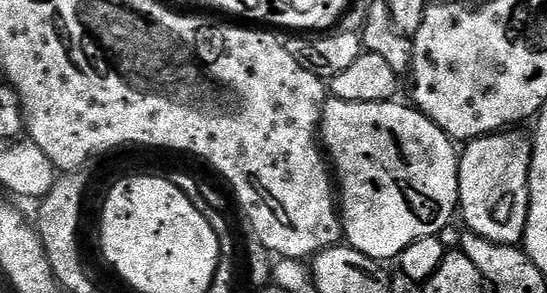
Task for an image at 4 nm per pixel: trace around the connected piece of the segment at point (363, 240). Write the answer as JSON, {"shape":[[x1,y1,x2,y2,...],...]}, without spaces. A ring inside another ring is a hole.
{"shape":[[335,97,329,98,324,104,324,118,321,120,319,138,322,140,323,150,326,152,327,158,330,160,330,167,334,172,335,182,338,184,338,210,342,220,342,235,346,240,347,246,352,247,355,251,366,253,366,257,370,257,371,259,378,259,381,261,389,261,388,259,395,260,405,249,407,249,407,247,414,245,414,241,425,239,431,235,439,236,441,233,444,233,440,231,446,230,447,227,451,225,452,218,457,218,458,215,458,208,460,206,460,161,458,158,458,151,455,151,455,149,452,148,455,147,453,140,449,139,448,134,446,134,446,132,433,121,433,119,427,119,427,117,415,106,407,106,408,107,403,107,403,105,400,104,400,101,389,101,386,103,359,103,358,101,342,101]]}

